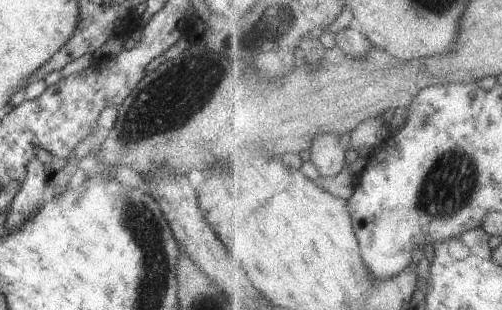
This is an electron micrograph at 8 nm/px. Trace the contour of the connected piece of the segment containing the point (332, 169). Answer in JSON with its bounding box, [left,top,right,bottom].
[311,133,347,181]

